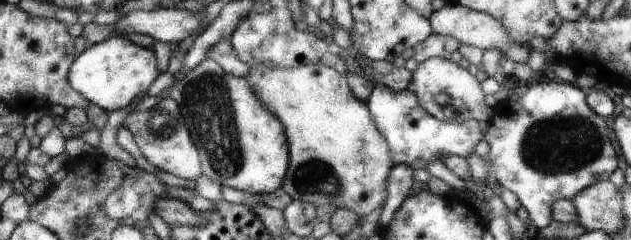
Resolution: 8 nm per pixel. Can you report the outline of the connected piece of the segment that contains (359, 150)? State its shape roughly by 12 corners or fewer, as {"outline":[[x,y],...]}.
{"outline":[[251,66],[293,200],[367,217],[388,140],[345,71]]}

